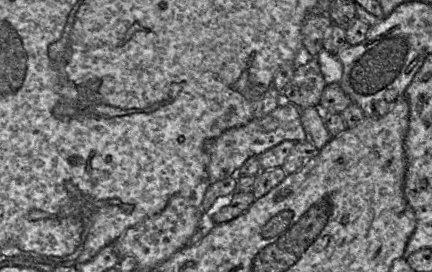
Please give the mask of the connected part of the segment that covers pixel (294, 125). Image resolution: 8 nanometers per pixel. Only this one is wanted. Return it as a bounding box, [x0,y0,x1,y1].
[206,101,306,183]

